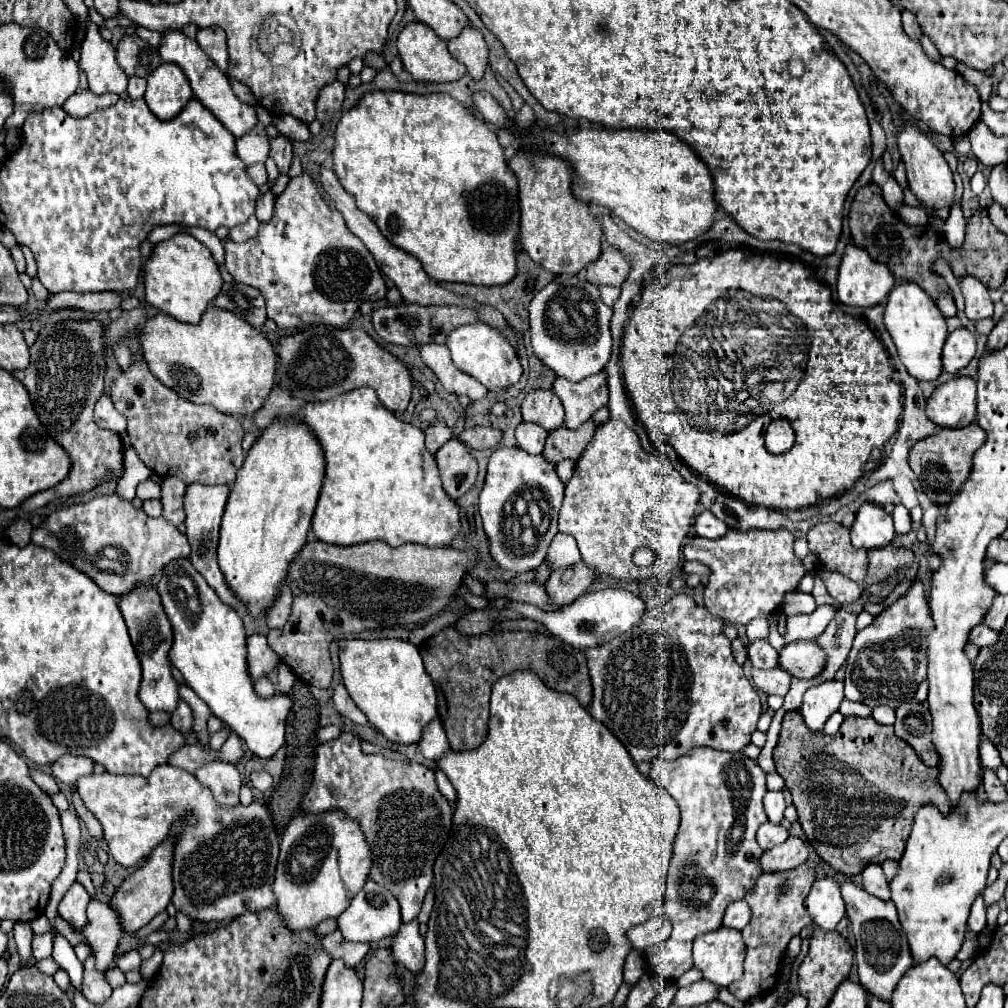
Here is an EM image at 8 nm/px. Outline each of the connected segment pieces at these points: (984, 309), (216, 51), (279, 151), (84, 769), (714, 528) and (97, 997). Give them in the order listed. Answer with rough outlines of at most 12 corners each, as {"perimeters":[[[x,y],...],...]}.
{"perimeters":[[[964,277],[960,289],[966,317],[992,317],[988,289],[974,277]],[[220,27],[198,29],[198,45],[220,71],[228,65],[226,33]],[[286,137],[270,139],[270,157],[286,175],[292,161],[292,145]],[[64,755],[52,763],[54,779],[74,785],[94,763]],[[708,511],[694,517],[698,537],[718,539],[728,525]],[[90,955],[84,961],[82,995],[102,1003],[112,995]]]}

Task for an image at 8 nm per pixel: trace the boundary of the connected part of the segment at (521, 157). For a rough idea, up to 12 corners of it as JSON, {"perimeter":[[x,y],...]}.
{"perimeter":[[518,151],[520,243],[556,275],[602,253],[602,227],[572,193],[572,165]]}

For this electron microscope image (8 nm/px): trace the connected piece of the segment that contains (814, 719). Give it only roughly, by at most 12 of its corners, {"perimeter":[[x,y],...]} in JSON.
{"perimeter":[[840,681],[804,693],[800,715],[810,731],[822,731],[844,699]]}

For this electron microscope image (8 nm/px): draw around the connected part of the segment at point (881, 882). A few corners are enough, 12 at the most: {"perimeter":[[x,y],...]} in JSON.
{"perimeter":[[880,865],[864,869],[862,887],[882,901],[890,901]]}

